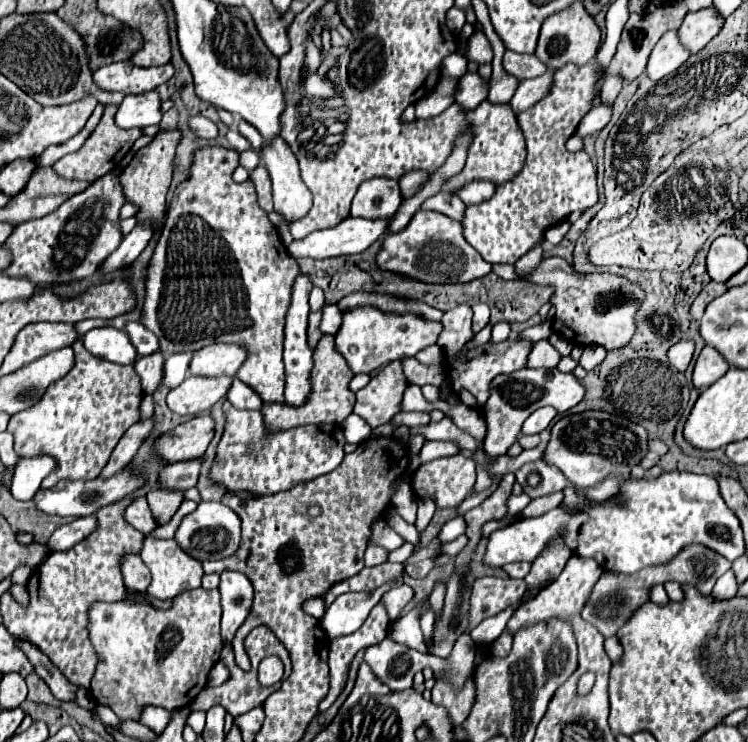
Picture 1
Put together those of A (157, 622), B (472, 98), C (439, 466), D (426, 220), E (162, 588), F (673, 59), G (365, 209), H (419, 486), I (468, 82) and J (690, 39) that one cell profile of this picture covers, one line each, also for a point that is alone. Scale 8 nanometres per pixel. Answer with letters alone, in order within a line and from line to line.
A
B I
C H
D
E
F
G
J

